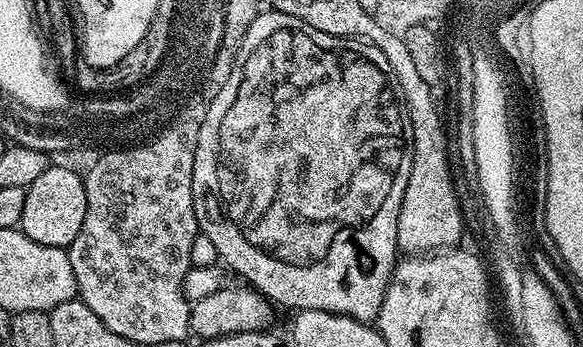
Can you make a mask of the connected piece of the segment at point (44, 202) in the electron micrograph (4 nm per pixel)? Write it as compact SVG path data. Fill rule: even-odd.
M49 166L37 182L28 186L25 194L25 214L21 231L41 246L70 248L77 230L85 222L85 186L83 176L61 166Z

